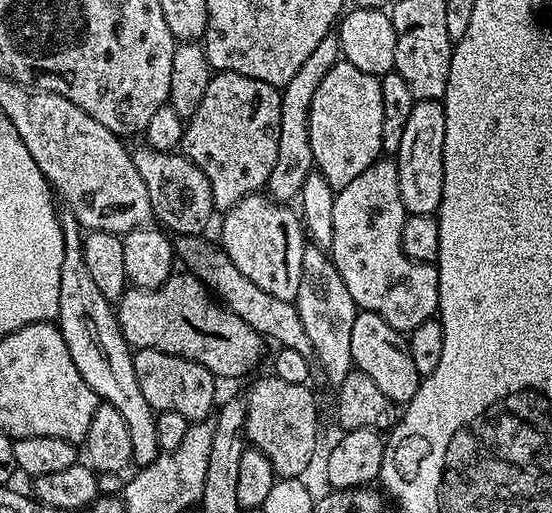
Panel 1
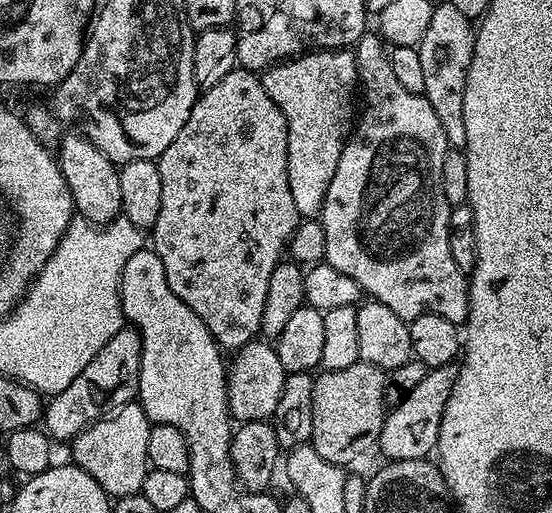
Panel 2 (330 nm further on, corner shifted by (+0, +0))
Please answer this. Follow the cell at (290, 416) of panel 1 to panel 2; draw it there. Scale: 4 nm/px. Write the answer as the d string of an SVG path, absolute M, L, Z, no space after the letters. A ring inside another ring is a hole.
M357 362L354 366L346 366L342 370L321 371L312 381L312 427L311 445L318 450L318 455L326 458L326 462L348 466L351 460L356 460L368 447L379 441L386 415L386 372L385 369Z

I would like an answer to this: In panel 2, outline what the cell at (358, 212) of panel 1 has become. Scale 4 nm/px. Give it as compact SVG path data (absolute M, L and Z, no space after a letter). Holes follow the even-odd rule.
M365 34L354 45L365 112L361 116L359 113L342 158L338 158L338 170L330 178L330 190L326 190L324 209L318 217L325 230L324 260L334 270L342 270L342 274L354 278L365 297L390 306L398 318L410 322L422 314L438 314L460 326L468 318L469 277L458 270L458 262L450 254L453 205L442 190L442 162L446 162L450 145L438 114L434 114L434 106L430 106L423 94L410 94L410 90L398 83L388 53L389 49L376 34Z

